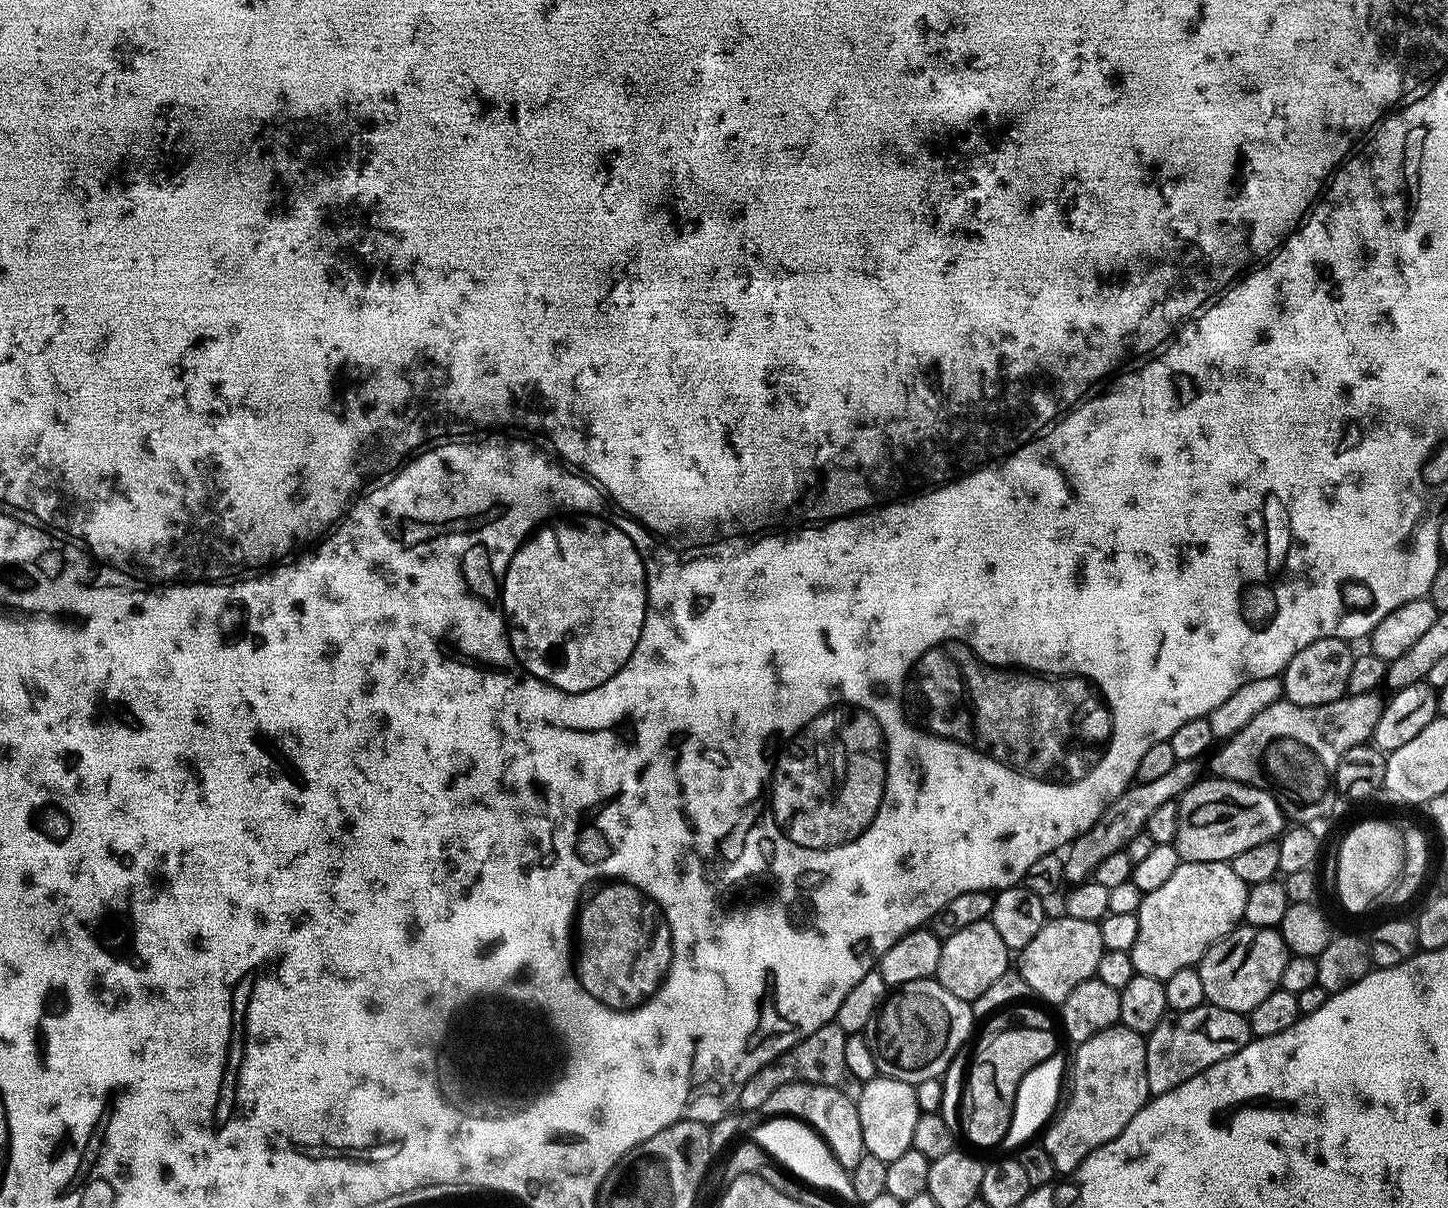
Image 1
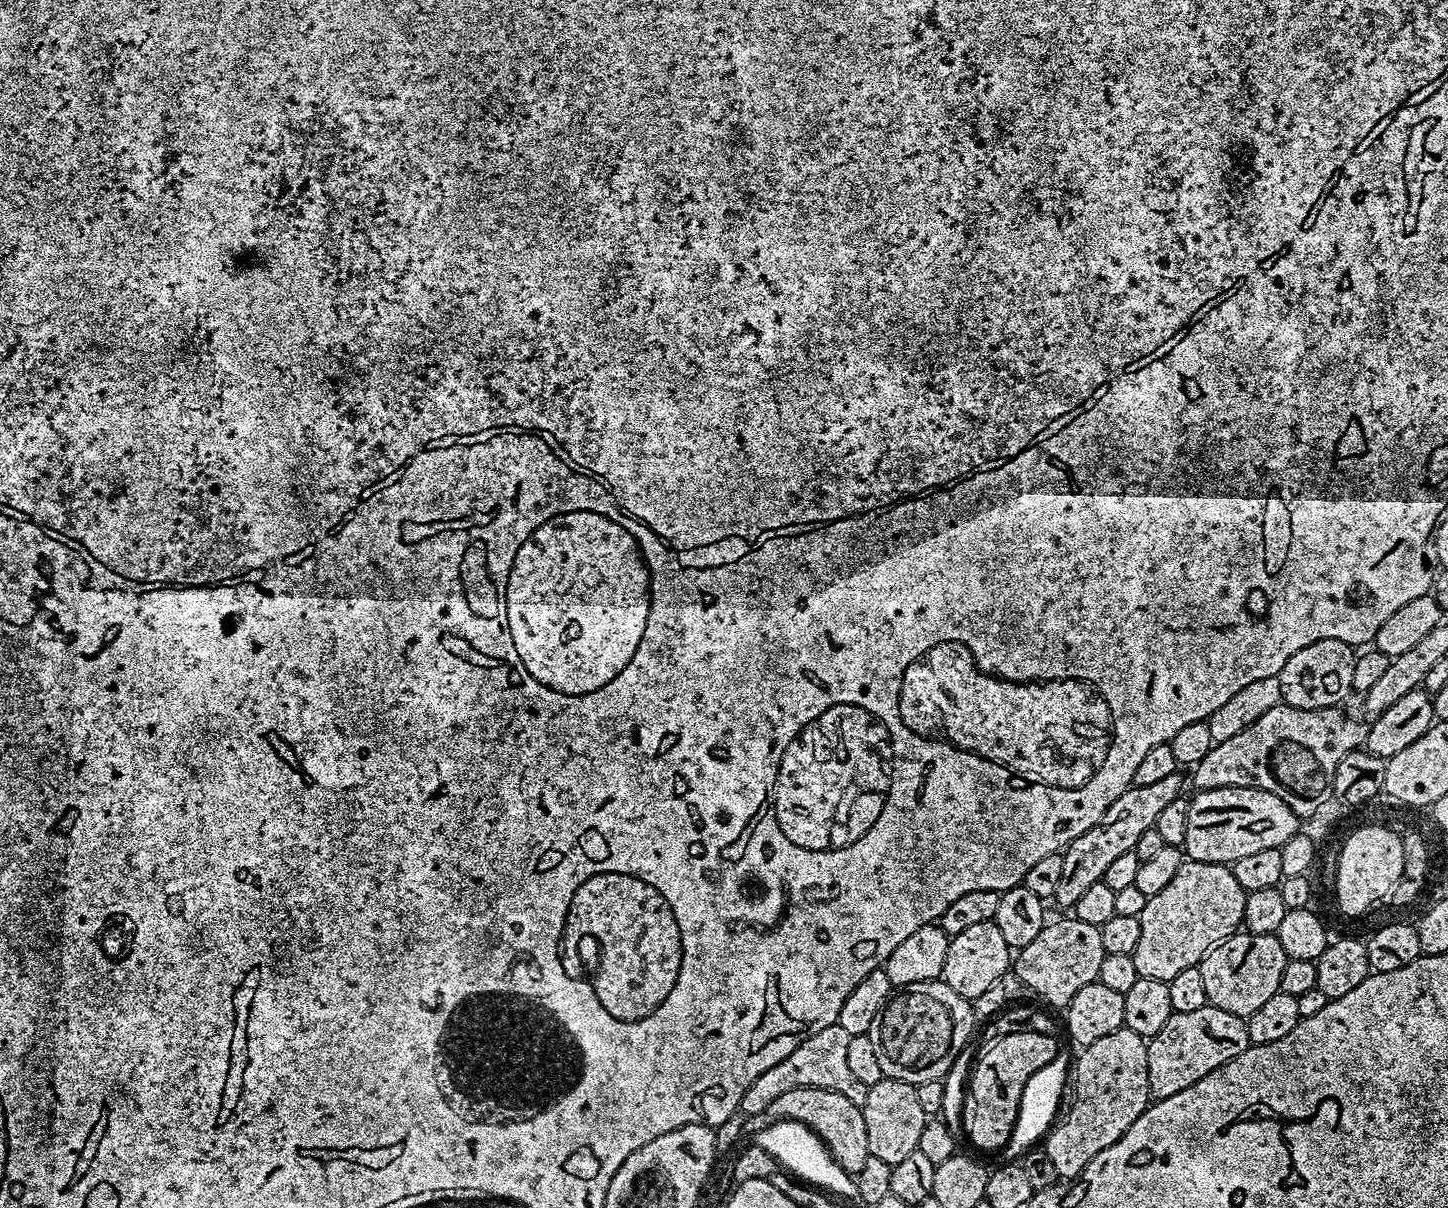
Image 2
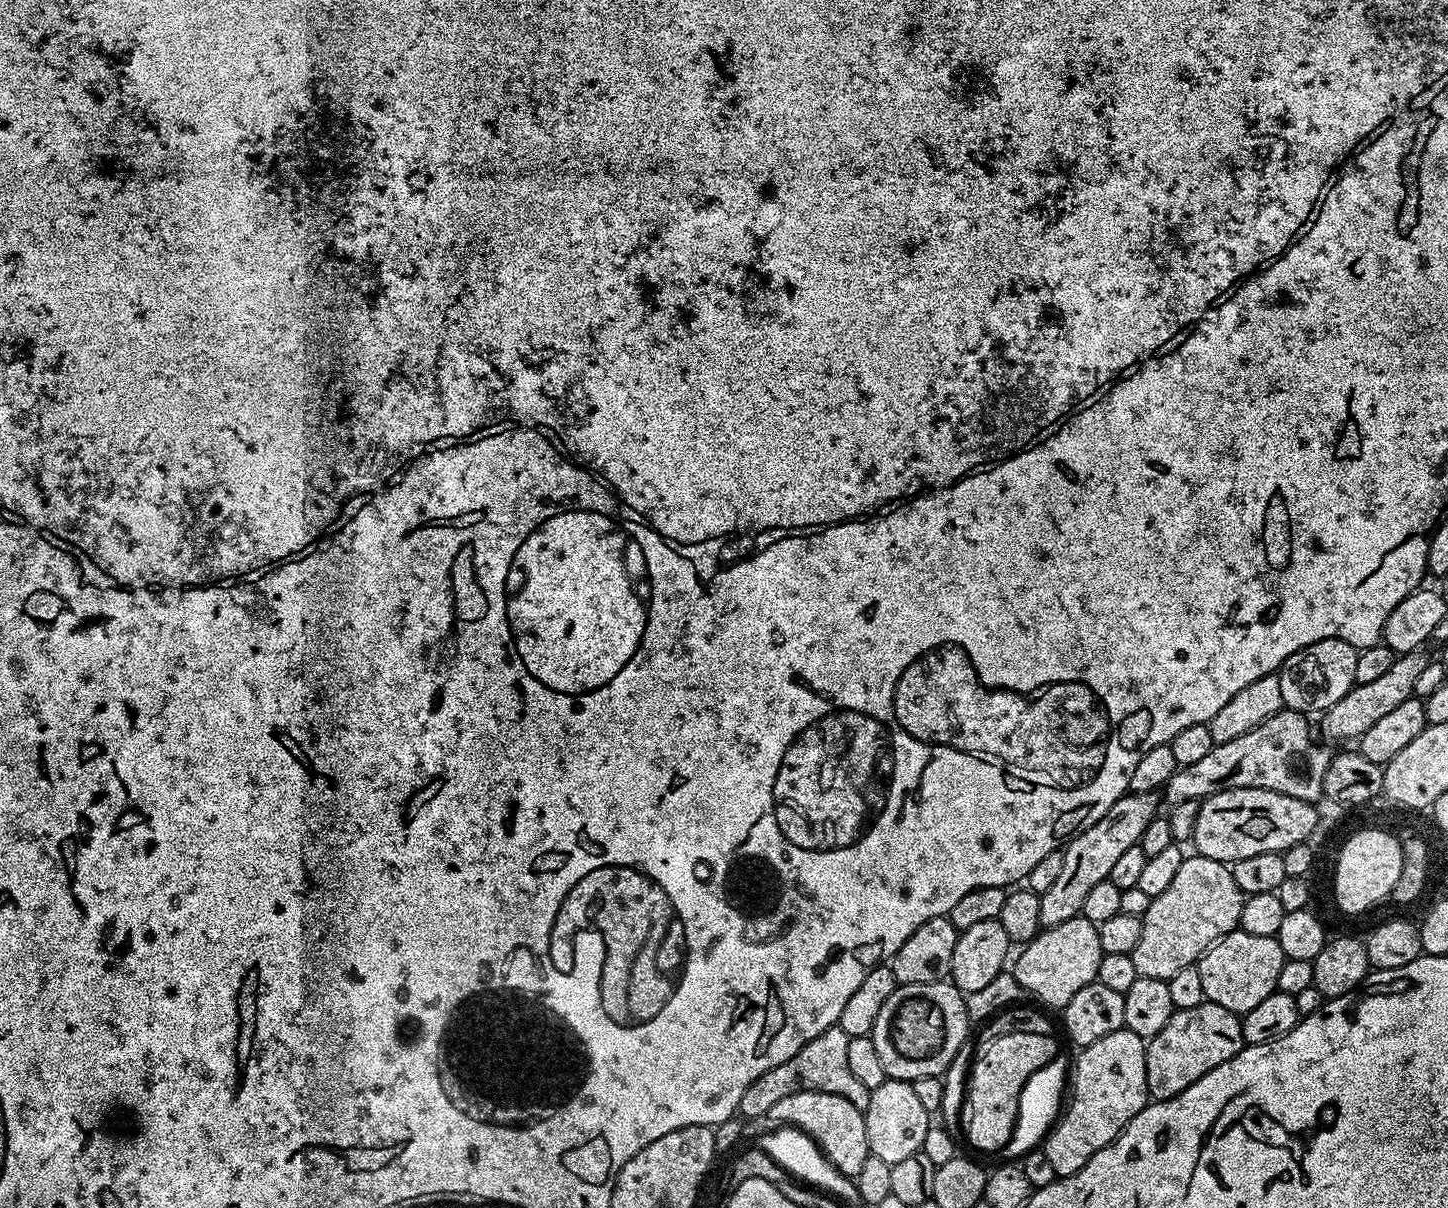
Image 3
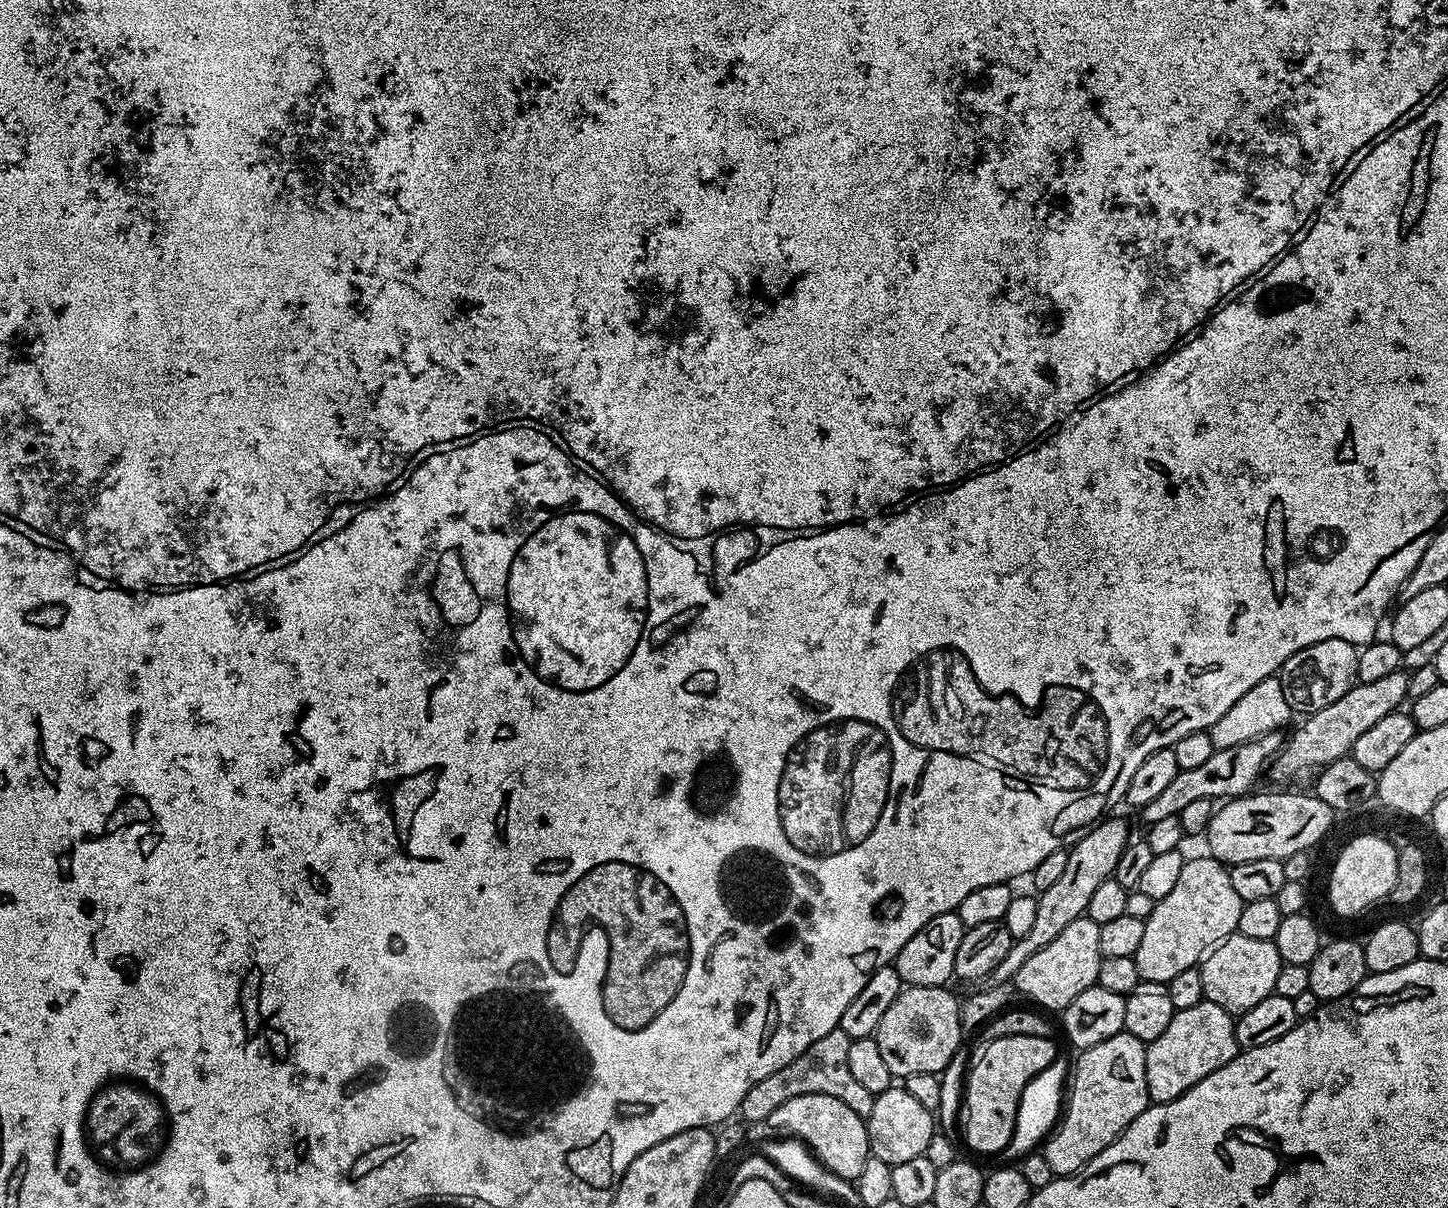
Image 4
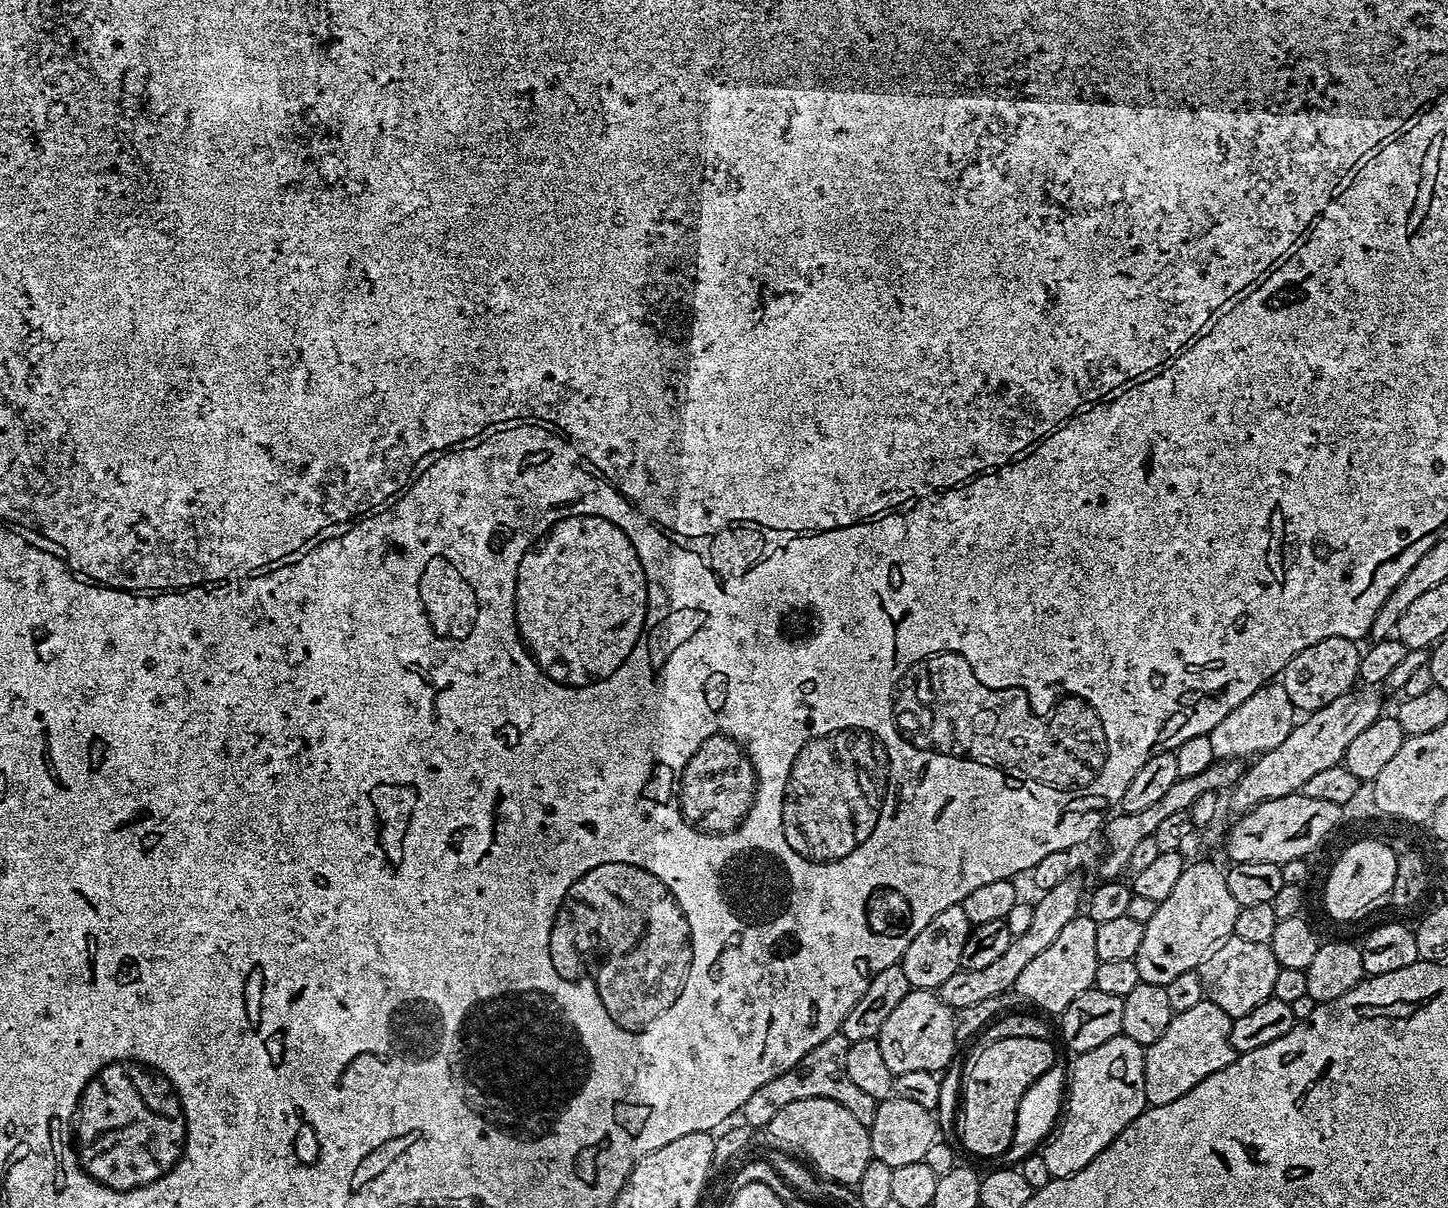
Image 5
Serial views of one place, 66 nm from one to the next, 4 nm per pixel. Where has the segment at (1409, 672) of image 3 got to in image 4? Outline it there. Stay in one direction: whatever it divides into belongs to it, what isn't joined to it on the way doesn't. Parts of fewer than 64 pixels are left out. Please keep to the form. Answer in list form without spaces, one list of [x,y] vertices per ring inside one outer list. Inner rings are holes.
[[[1401,670],[1381,678],[1379,682],[1357,682],[1349,692],[1342,694],[1342,698],[1338,698],[1338,702],[1330,702],[1330,706],[1322,706],[1322,710],[1305,715],[1304,725],[1289,740],[1287,737],[1283,741],[1280,751],[1271,761],[1270,776],[1272,772],[1274,779],[1288,780],[1303,768],[1319,770],[1325,764],[1349,755],[1360,735],[1366,734],[1374,722],[1386,718],[1386,714],[1397,711],[1403,705],[1400,704],[1403,700],[1409,699],[1408,678],[1409,673]]]

